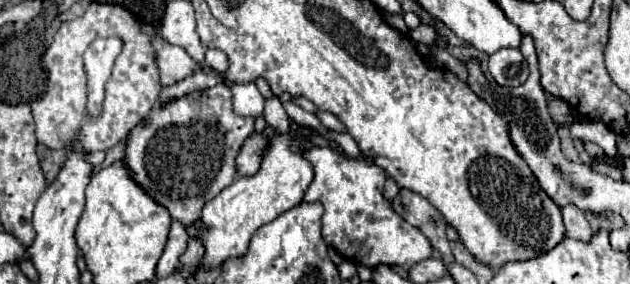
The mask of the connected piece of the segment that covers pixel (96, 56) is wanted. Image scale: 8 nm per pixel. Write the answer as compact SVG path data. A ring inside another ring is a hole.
M106 37L96 39L92 45L88 45L84 55L84 69L88 79L88 103L86 113L90 117L98 117L104 101L104 85L108 83L108 77L112 75L112 65L122 49L120 37Z

